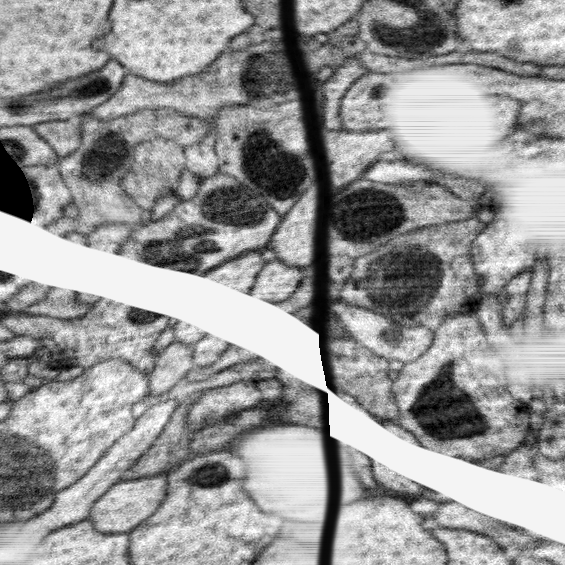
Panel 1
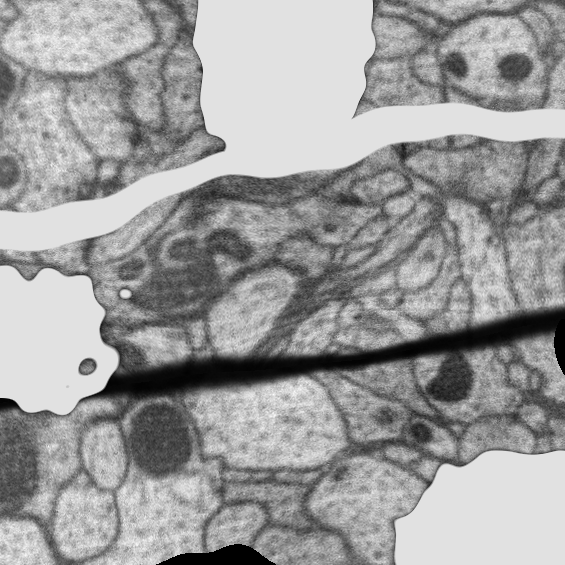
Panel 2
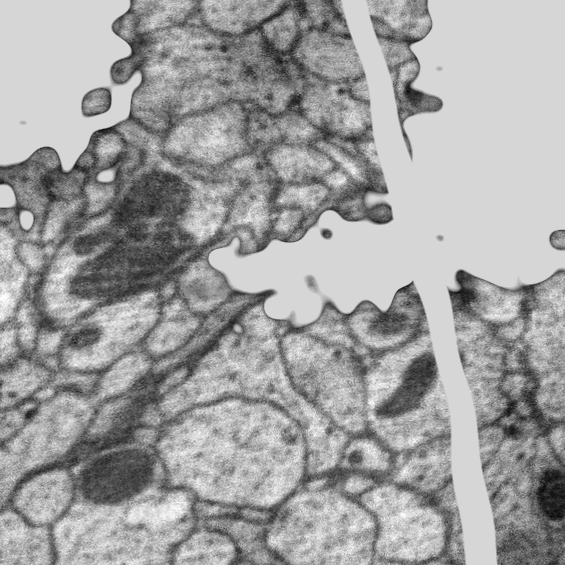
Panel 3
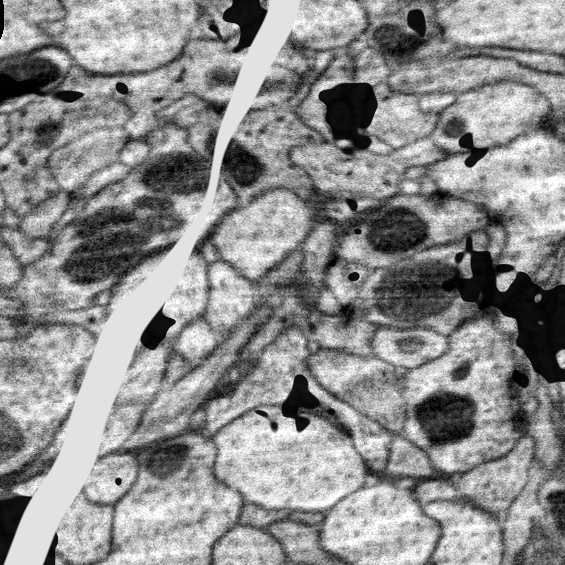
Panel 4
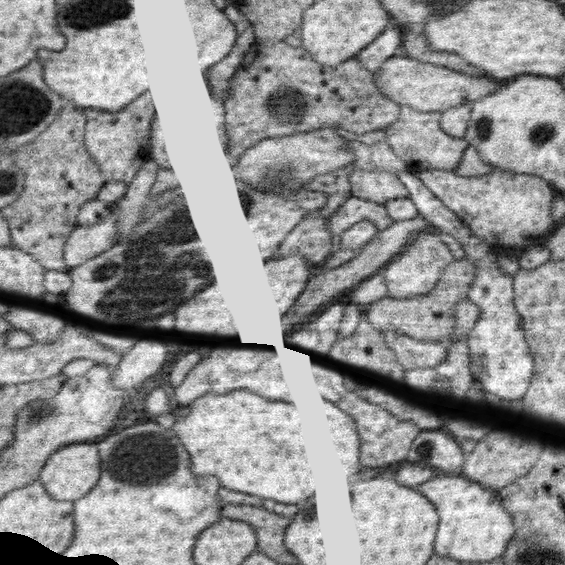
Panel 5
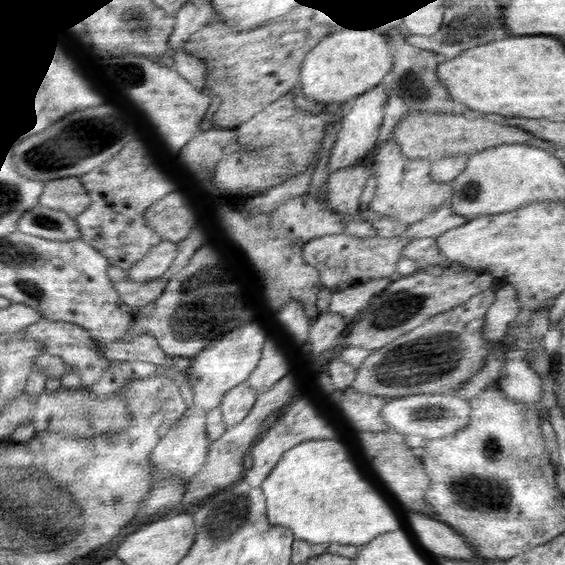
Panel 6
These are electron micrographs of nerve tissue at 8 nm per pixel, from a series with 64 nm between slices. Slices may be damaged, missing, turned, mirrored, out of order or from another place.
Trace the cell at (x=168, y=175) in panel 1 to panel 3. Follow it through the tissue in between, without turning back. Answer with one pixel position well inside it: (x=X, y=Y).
(x=66, y=183)

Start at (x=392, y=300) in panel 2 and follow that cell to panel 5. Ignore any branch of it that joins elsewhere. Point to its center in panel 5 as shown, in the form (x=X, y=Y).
(x=429, y=318)

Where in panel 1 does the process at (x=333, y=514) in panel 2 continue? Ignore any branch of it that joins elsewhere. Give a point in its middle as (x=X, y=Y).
(x=378, y=544)

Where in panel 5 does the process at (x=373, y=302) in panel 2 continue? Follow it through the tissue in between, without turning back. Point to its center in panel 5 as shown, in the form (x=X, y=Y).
(x=413, y=354)

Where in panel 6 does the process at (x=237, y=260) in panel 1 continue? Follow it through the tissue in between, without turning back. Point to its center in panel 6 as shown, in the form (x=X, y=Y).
(x=230, y=362)

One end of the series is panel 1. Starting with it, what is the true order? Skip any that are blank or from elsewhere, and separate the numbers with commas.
1, 4, 6, 3, 5, 2

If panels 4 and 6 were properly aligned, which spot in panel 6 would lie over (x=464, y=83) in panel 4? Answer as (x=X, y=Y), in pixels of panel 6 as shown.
(x=474, y=148)

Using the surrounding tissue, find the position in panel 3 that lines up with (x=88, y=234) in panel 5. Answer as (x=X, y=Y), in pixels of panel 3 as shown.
(x=65, y=203)

